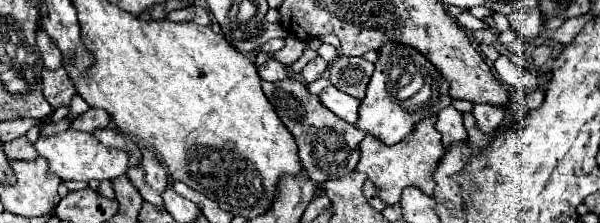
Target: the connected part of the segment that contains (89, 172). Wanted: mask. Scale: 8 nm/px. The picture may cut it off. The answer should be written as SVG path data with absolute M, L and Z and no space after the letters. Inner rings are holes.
M66 130L50 136L40 136L34 144L38 154L50 162L50 170L62 180L112 180L126 172L128 154L124 150L104 146L94 134L84 134L82 130Z

